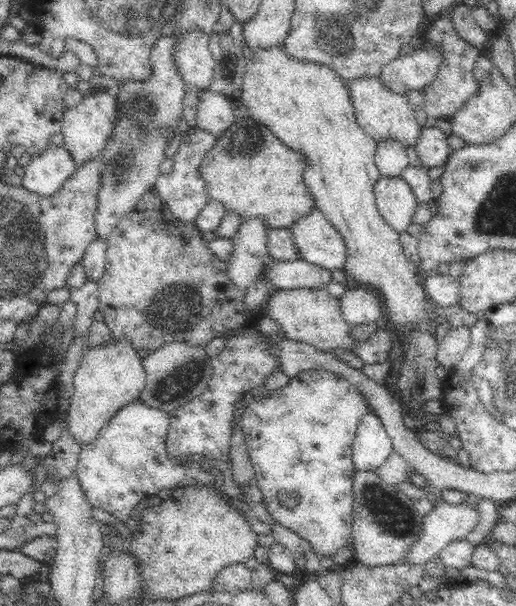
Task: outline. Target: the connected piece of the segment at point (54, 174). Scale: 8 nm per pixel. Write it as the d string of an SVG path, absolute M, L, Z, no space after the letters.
M48 145L40 156L33 156L25 167L21 185L40 196L52 196L78 168L66 147Z

